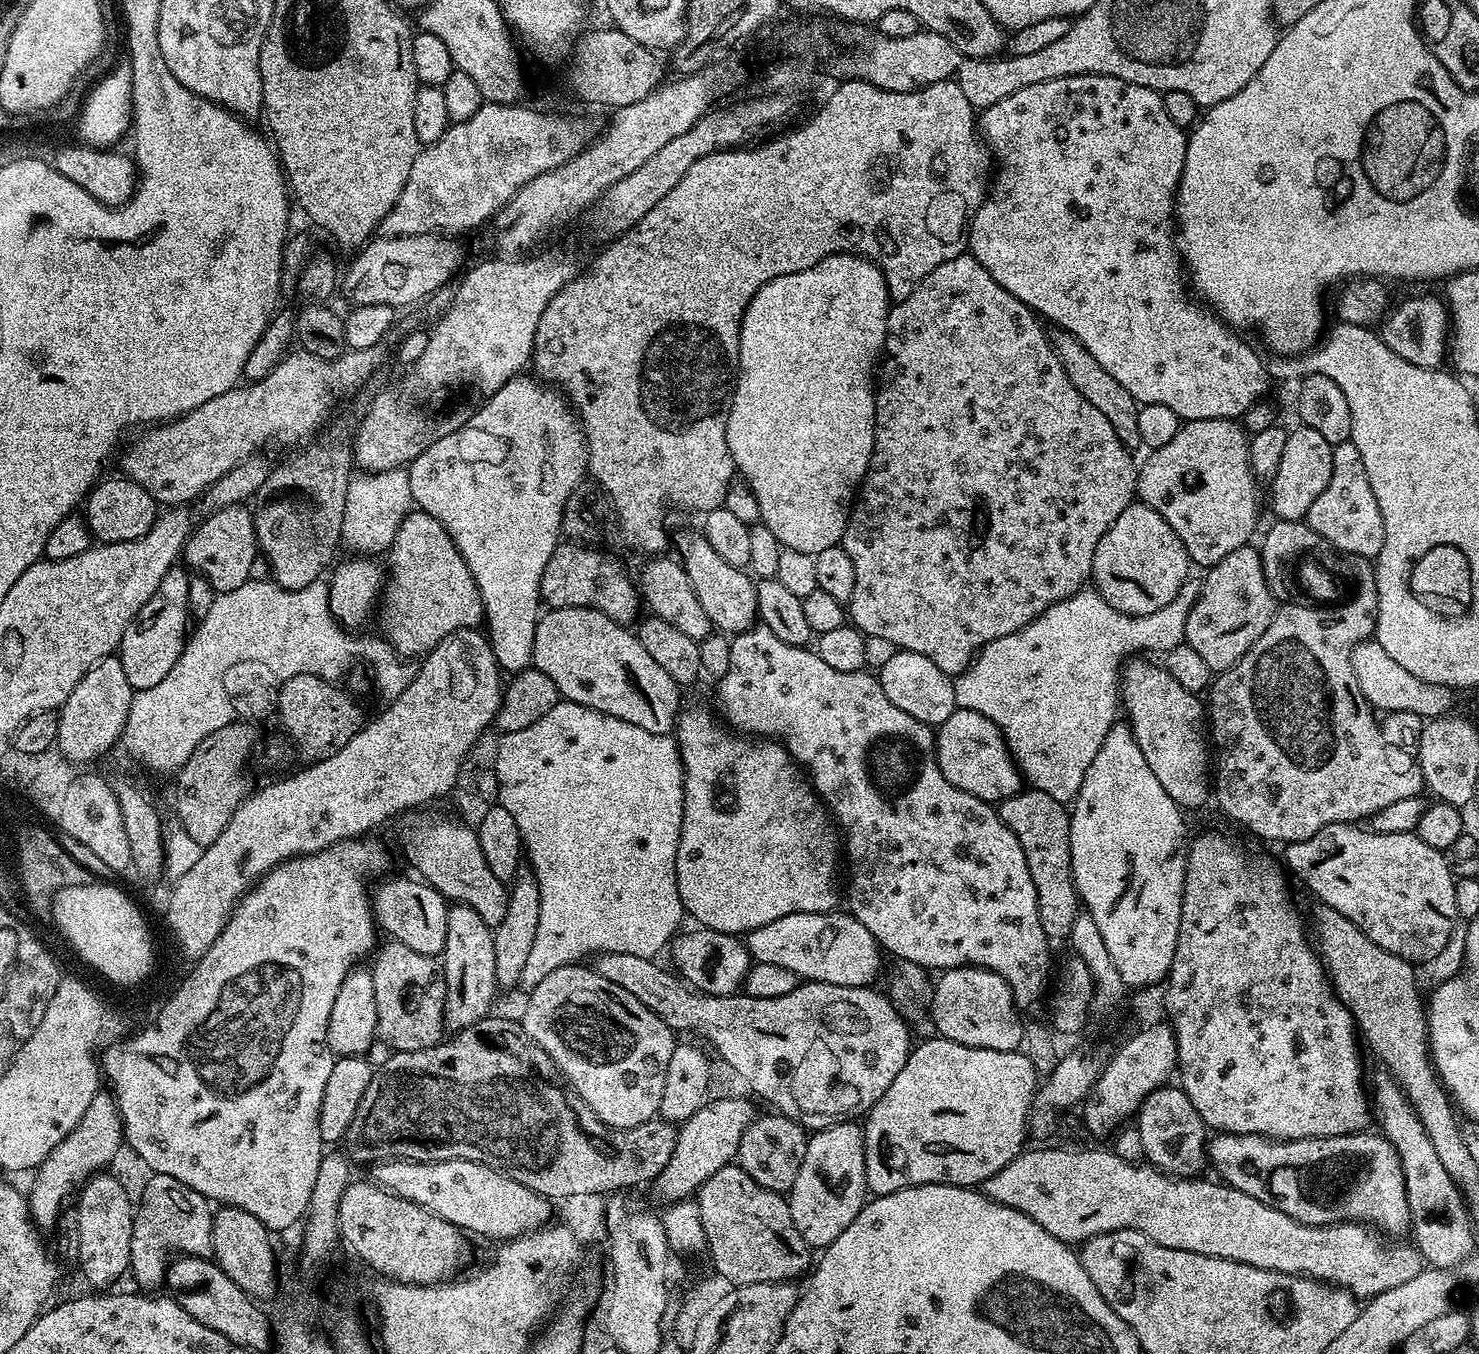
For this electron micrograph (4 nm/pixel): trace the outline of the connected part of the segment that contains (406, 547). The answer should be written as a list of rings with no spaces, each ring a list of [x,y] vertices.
[[[419,510],[410,511],[387,549],[386,558],[386,583],[378,620],[380,616],[383,639],[401,656],[423,657],[450,633],[459,628],[476,628],[481,623],[478,586],[456,543],[446,534],[438,518]]]

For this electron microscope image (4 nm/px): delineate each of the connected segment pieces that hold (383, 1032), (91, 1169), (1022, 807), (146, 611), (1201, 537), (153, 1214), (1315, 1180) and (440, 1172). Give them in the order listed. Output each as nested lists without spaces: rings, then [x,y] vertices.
[[[387,943],[379,945],[371,961],[373,964],[370,964],[374,982],[374,1002],[378,1006],[376,1030],[379,1039],[385,1040],[390,1046],[389,1049],[397,1052],[433,1048],[446,1036],[444,1007],[447,1004],[448,991],[441,965],[435,956],[418,954],[410,950],[410,946]]]
[[[100,1090],[77,1127],[70,1130],[35,1169],[32,1189],[27,1189],[26,1192],[28,1211],[35,1227],[40,1230],[55,1229],[61,1213],[65,1211],[64,1199],[71,1194],[72,1184],[83,1185],[89,1176],[103,1173],[107,1169],[104,1167],[119,1154],[120,1144],[122,1148],[124,1143],[124,1120],[120,1116],[115,1095],[111,1091]]]
[[[1029,787],[1010,798],[999,801],[998,811],[1002,822],[1018,838],[1022,854],[1026,854],[1026,866],[1030,866],[1030,878],[1034,878],[1034,890],[1038,898],[1038,918],[1042,918],[1042,930],[1049,941],[1067,941],[1074,930],[1074,922],[1082,914],[1076,883],[1072,881],[1070,858],[1069,809],[1050,798],[1050,794]]]
[[[173,566],[162,578],[153,596],[138,610],[122,634],[118,657],[122,669],[126,672],[127,681],[137,692],[150,690],[150,686],[158,686],[158,682],[162,682],[162,678],[166,678],[166,674],[174,670],[174,662],[178,662],[182,654],[186,643],[184,619],[187,621],[190,616],[188,577],[189,573],[183,567]]]
[[[1190,420],[1181,423],[1178,434],[1166,446],[1153,448],[1136,474],[1136,495],[1139,503],[1158,510],[1162,518],[1178,534],[1193,565],[1211,566],[1222,562],[1230,550],[1245,547],[1258,520],[1257,477],[1249,466],[1248,432],[1236,420]]]
[[[152,1174],[147,1178],[148,1185],[140,1200],[138,1196],[138,1207],[134,1212],[134,1234],[130,1238],[130,1276],[140,1284],[163,1285],[173,1254],[207,1258],[213,1255],[214,1212],[208,1197],[190,1190],[190,1186],[178,1182],[178,1178],[170,1178],[166,1174]]]
[[[1371,1131],[1354,1132],[1350,1136],[1315,1136],[1314,1138],[1298,1138],[1297,1140],[1270,1140],[1267,1136],[1255,1136],[1254,1134],[1230,1134],[1229,1132],[1217,1132],[1207,1141],[1206,1160],[1217,1172],[1225,1184],[1229,1184],[1234,1190],[1242,1190],[1242,1194],[1250,1194],[1250,1198],[1258,1198],[1266,1206],[1274,1206],[1274,1210],[1280,1210],[1290,1218],[1294,1218],[1299,1224],[1310,1226],[1326,1226],[1327,1224],[1362,1224],[1371,1226],[1381,1233],[1392,1238],[1400,1238],[1409,1231],[1412,1219],[1410,1218],[1410,1206],[1406,1202],[1406,1182],[1402,1174],[1402,1162],[1396,1153],[1396,1147],[1387,1140],[1383,1134],[1371,1136]]]
[[[386,1160],[377,1163],[371,1179],[394,1195],[413,1200],[465,1233],[478,1232],[503,1242],[514,1236],[545,1227],[553,1219],[553,1201],[534,1190],[514,1182],[505,1172],[469,1160],[422,1162],[416,1160]]]

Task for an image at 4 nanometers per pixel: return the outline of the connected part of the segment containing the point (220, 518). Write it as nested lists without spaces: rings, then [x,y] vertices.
[[[243,503],[226,506],[211,514],[205,515],[195,525],[195,531],[188,537],[188,542],[183,548],[182,560],[193,573],[205,576],[216,587],[217,593],[238,590],[253,575],[252,563],[258,560],[258,545],[256,542],[256,527],[252,521],[253,513],[246,510]]]

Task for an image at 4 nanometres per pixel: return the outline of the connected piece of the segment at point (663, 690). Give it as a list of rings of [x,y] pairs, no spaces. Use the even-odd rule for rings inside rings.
[[[549,607],[541,615],[534,630],[532,662],[535,671],[546,674],[546,678],[554,682],[563,699],[590,706],[602,714],[610,714],[626,722],[634,722],[634,726],[642,726],[642,730],[650,730],[650,734],[667,736],[680,719],[681,685],[676,684],[674,678],[670,678],[670,674],[666,674],[666,670],[662,670],[662,666],[658,666],[658,662],[650,658],[650,654],[646,654],[646,649],[631,627],[614,622],[609,616],[593,608]]]

